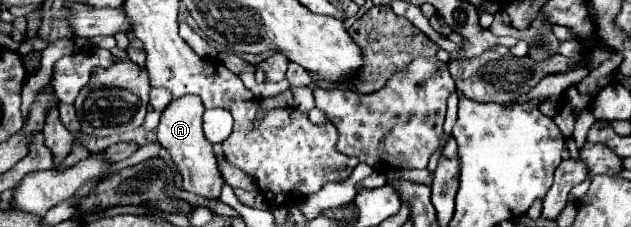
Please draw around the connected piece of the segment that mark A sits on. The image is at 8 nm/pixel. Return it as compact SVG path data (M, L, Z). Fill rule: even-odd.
M183 96L179 100L171 100L167 108L161 112L161 120L157 126L157 140L171 152L173 162L181 172L185 190L201 194L205 198L219 198L223 180L213 154L213 144L203 134L203 112L205 108L199 96Z

